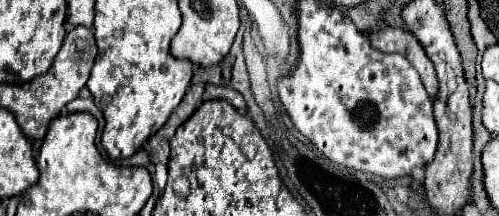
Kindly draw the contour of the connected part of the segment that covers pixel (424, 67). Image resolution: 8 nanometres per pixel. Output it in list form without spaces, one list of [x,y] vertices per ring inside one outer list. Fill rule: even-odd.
[[[384,27],[378,31],[370,31],[368,33],[370,43],[384,51],[384,53],[406,53],[406,59],[414,65],[414,69],[420,73],[422,85],[426,87],[428,95],[434,97],[438,93],[438,83],[436,83],[436,73],[434,73],[434,65],[432,61],[426,57],[422,45],[418,43],[418,39],[406,31],[406,29],[396,29],[396,27]]]

